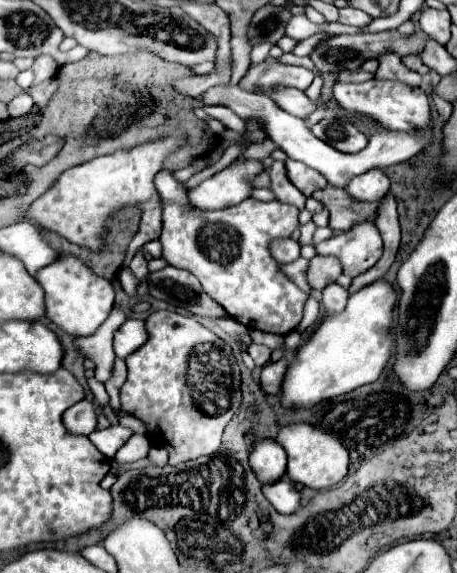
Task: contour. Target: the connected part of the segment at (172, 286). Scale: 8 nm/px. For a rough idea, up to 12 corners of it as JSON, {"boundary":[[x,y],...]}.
{"boundary":[[165,266],[147,276],[153,298],[205,318],[225,310],[187,270]]}

